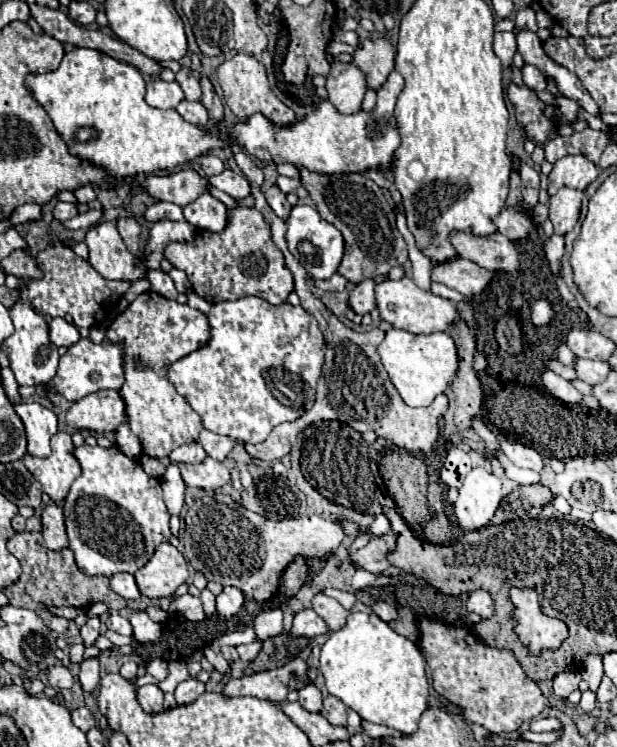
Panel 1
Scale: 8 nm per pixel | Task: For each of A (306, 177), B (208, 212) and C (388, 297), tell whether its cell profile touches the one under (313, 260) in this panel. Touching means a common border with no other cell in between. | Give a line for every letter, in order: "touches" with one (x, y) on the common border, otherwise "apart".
A: touches (337, 230)
B: apart
C: apart

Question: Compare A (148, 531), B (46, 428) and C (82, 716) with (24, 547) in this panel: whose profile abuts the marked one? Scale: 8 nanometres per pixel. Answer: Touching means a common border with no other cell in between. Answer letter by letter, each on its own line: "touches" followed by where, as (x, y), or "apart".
A: touches (80, 570)
B: apart
C: apart

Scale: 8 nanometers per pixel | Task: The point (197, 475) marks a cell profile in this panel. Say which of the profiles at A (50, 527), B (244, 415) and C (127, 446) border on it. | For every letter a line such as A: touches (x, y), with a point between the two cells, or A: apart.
A: apart
B: apart
C: apart

